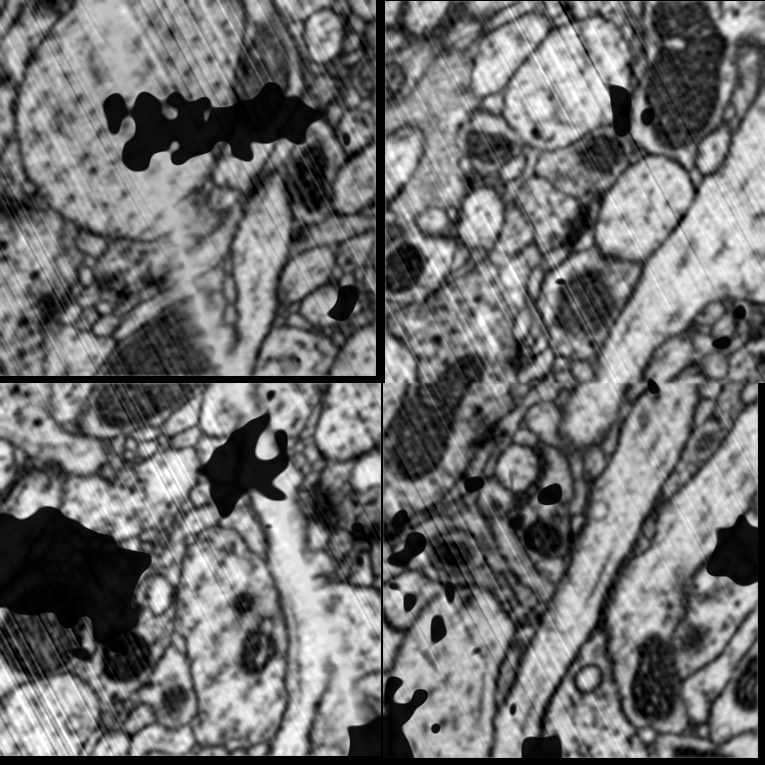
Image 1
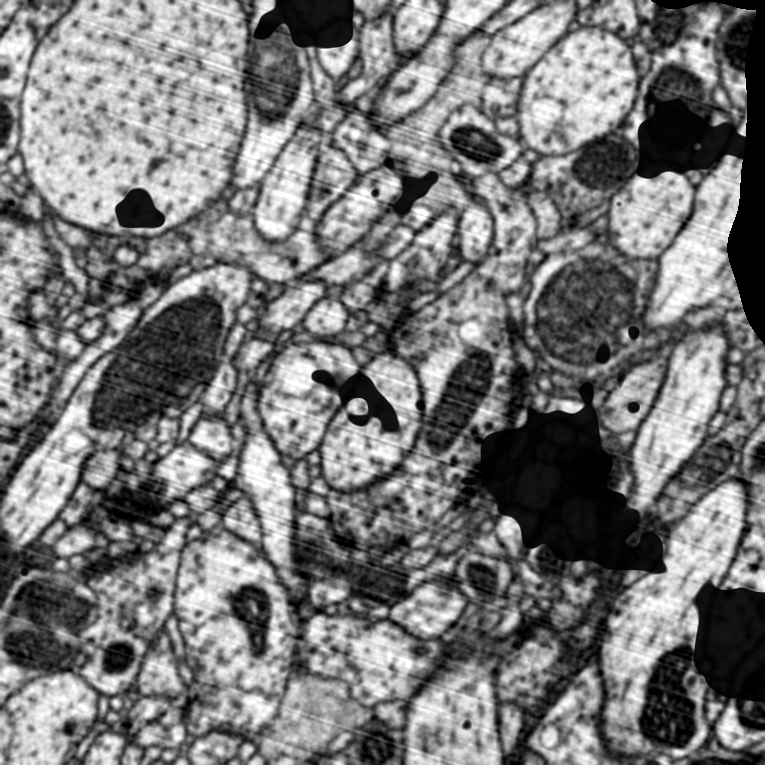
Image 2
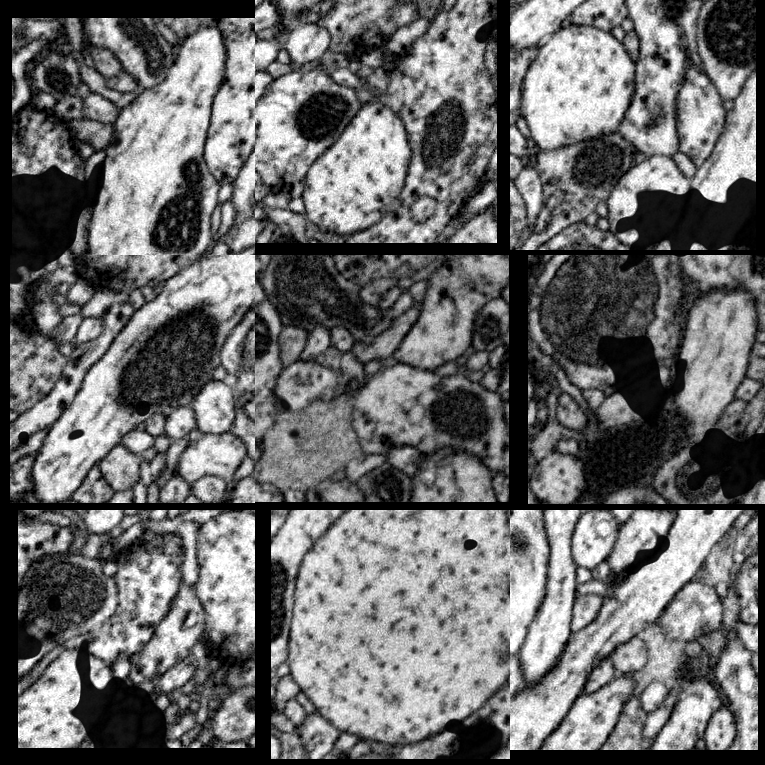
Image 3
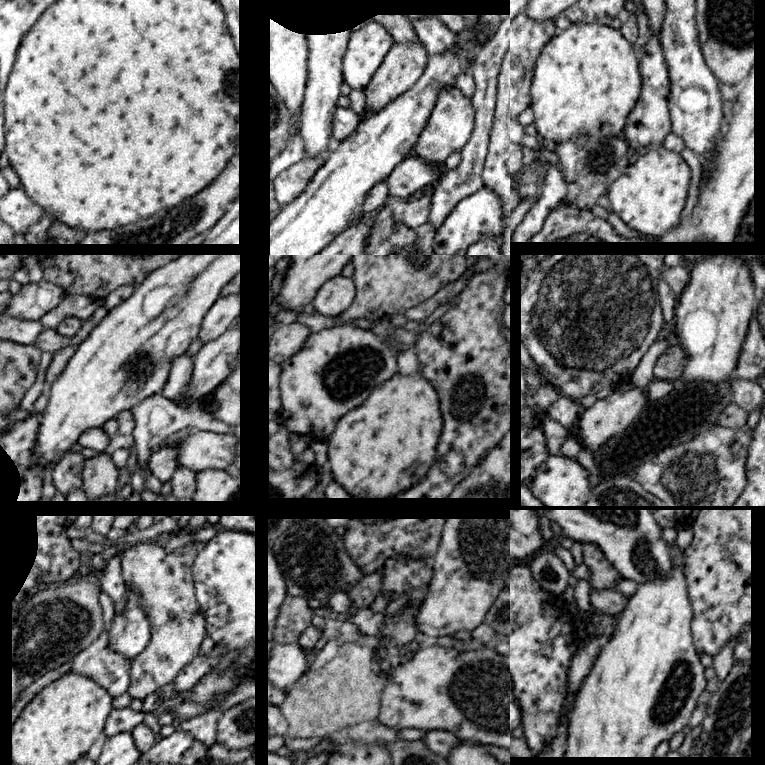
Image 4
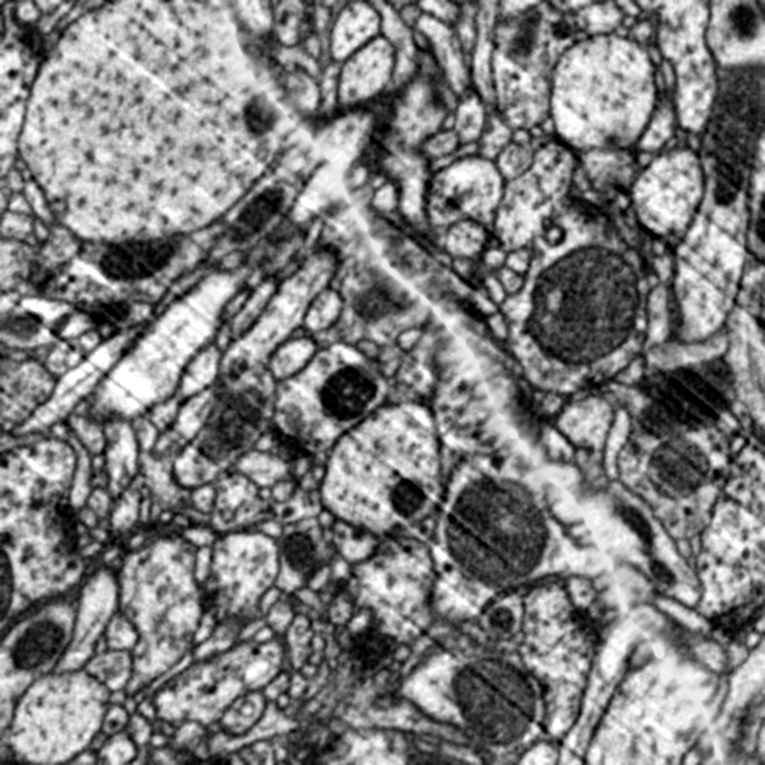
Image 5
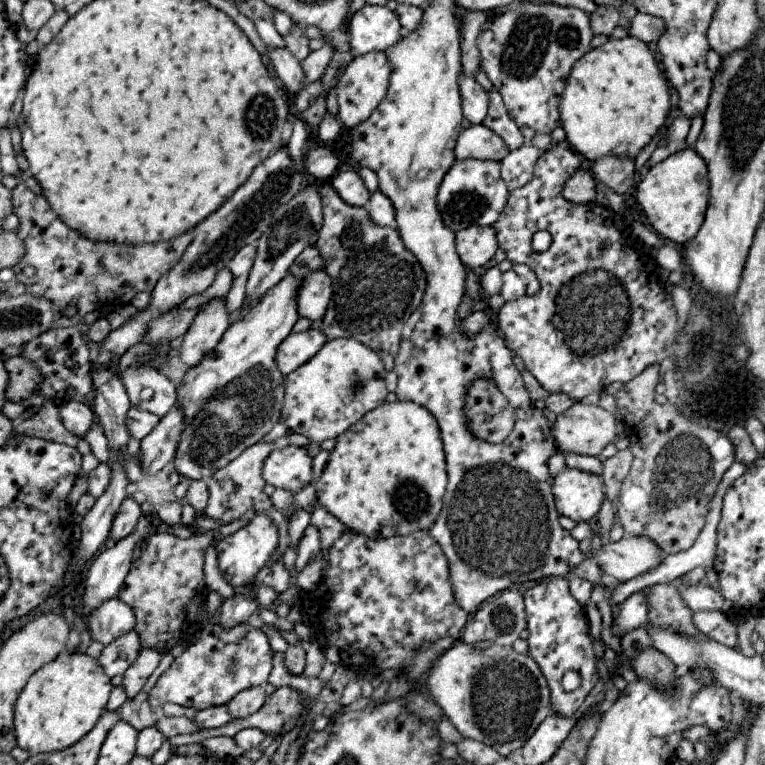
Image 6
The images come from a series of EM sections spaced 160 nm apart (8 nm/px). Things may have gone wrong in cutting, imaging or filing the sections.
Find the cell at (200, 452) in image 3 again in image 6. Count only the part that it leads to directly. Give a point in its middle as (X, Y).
(291, 468)

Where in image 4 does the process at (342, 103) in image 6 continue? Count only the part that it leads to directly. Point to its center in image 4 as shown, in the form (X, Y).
(403, 67)

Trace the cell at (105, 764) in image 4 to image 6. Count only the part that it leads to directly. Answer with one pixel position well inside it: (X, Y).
(119, 746)

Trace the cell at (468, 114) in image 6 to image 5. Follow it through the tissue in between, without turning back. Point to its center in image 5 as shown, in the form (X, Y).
(451, 62)

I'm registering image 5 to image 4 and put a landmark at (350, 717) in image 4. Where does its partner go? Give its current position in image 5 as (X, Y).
(342, 714)

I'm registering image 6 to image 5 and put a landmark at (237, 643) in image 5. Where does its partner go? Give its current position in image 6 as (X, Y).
(233, 637)

